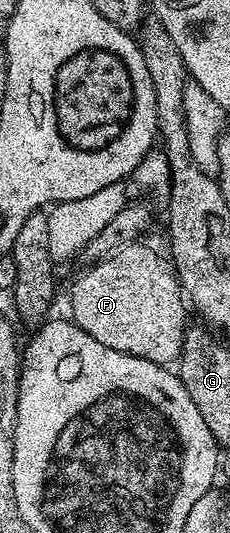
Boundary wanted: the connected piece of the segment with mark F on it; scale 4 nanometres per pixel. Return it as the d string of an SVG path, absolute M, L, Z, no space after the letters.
M142 246L125 247L123 251L116 253L116 257L102 259L87 266L86 272L70 287L69 314L74 323L80 325L84 333L88 333L88 337L96 337L96 341L100 341L100 345L108 345L108 349L116 349L144 361L174 365L182 354L182 342L188 330L188 303L169 258L162 256L161 259L156 252Z

